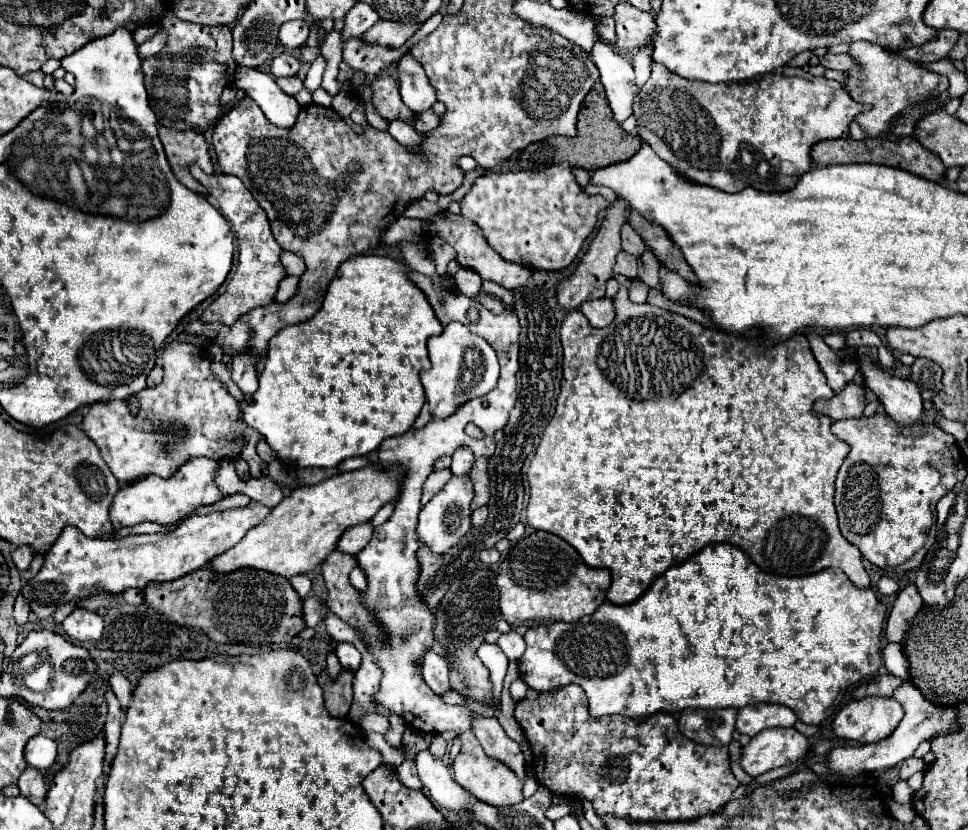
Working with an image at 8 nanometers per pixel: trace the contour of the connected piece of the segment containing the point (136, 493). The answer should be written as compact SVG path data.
M191 457L169 479L161 479L159 475L147 475L143 479L123 485L121 491L113 497L113 503L109 509L111 525L115 527L115 531L119 531L121 527L143 523L143 521L171 525L171 523L181 521L185 515L189 515L197 507L219 501L223 495L219 493L215 481L213 481L213 471L217 469L217 465L219 463L215 459Z

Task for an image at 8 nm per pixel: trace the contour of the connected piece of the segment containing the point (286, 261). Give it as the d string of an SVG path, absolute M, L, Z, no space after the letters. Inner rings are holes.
M285 251L285 253L281 255L281 263L283 263L283 269L285 269L287 275L297 275L297 277L299 277L299 275L305 271L303 259L301 259L299 255L295 255L295 253Z

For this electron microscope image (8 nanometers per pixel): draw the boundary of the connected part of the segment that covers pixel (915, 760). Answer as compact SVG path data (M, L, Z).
M909 757L901 763L901 779L909 779L913 773L923 771L925 769L925 761L919 757Z

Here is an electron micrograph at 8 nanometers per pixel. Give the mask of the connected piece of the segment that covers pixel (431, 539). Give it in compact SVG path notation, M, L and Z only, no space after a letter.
M467 475L451 477L449 483L419 513L419 525L417 525L419 543L429 547L433 555L443 555L451 547L455 547L463 539L463 535L471 529L471 509L469 509L471 499L473 499L471 479Z

